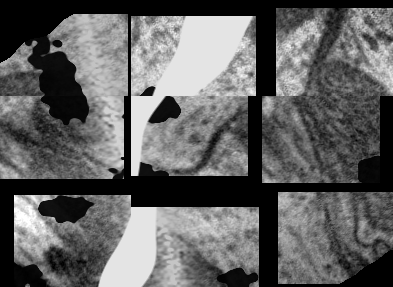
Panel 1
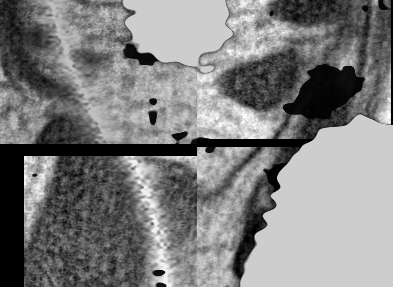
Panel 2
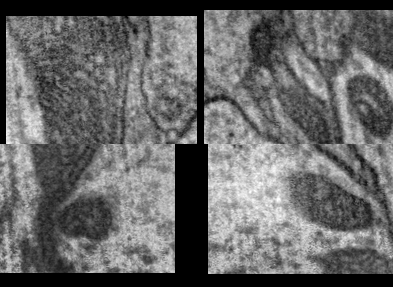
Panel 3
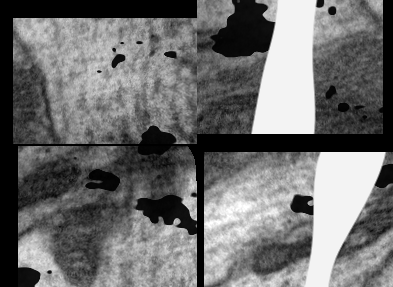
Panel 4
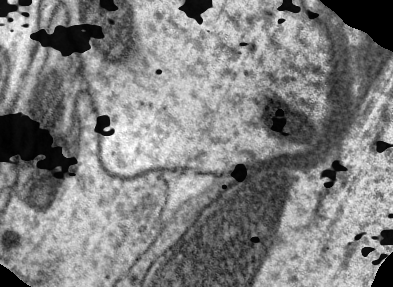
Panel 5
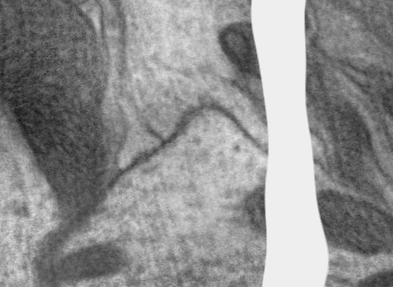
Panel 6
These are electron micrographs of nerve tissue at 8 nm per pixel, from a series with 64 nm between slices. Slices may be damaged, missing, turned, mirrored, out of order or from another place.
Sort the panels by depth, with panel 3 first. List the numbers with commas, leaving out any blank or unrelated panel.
3, 5, 6, 1, 2, 4

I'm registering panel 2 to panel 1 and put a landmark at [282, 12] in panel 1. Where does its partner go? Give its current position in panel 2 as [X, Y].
[90, 57]

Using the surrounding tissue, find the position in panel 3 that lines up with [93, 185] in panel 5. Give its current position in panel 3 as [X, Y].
[227, 82]

